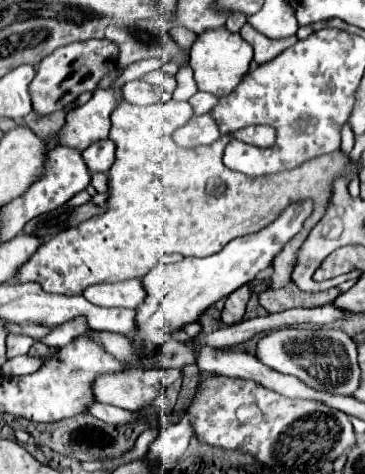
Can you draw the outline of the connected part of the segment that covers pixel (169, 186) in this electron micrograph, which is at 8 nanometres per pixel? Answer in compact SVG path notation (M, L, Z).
M126 100L112 114L110 140L116 144L116 160L108 170L110 176L110 198L106 204L106 212L92 220L82 222L76 228L68 228L58 236L38 248L38 252L18 270L16 280L32 280L38 282L44 292L64 294L64 296L80 296L88 286L102 282L118 282L130 278L142 278L156 264L171 264L185 257L206 257L220 252L232 238L250 234L254 230L262 230L266 224L272 224L278 218L282 208L288 208L292 202L312 200L312 216L306 218L302 232L282 248L278 258L272 264L270 288L282 288L290 282L290 274L296 264L296 252L316 226L316 222L324 216L326 202L330 198L330 186L336 176L348 170L348 156L340 150L332 154L318 156L306 162L306 174L270 174L248 178L244 174L232 174L230 168L224 166L222 154L224 146L230 142L230 136L218 138L210 146L202 148L180 148L172 142L172 132L186 124L192 118L192 106L188 102L158 102L154 106L134 106Z

